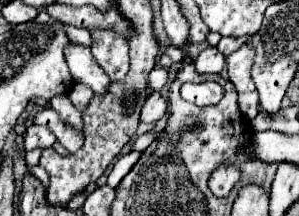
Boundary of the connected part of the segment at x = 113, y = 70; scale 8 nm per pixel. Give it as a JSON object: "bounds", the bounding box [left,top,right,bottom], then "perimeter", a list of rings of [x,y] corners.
{"bounds":[88,28,130,80],"perimeter":[[[88,28],[88,32],[92,36],[90,50],[94,52],[94,60],[102,66],[110,80],[122,80],[130,66],[126,38],[114,30]]]}

